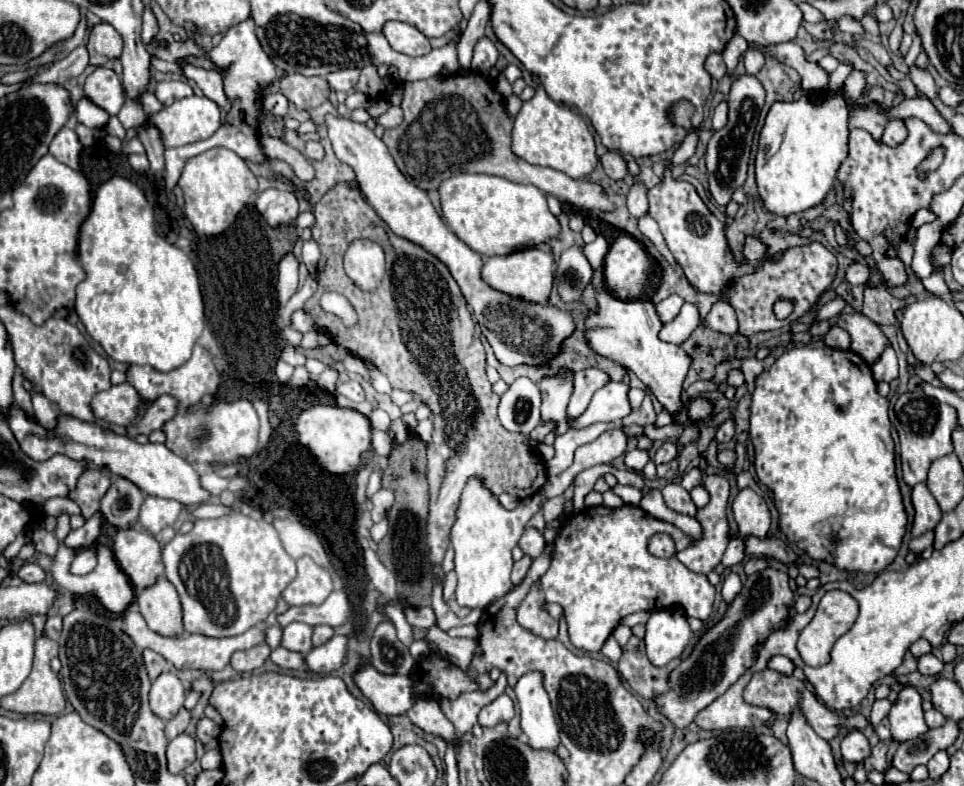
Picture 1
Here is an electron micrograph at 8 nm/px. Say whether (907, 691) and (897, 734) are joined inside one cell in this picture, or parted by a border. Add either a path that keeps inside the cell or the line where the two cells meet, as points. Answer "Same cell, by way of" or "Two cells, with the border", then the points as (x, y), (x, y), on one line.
Same cell, by way of (915, 699), (904, 727)

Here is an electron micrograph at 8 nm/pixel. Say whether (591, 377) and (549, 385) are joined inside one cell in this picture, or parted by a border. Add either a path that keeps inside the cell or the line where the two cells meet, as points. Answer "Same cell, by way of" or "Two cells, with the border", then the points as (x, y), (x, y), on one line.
Two cells, with the border (568, 420), (566, 410), (572, 392), (574, 391), (575, 373)

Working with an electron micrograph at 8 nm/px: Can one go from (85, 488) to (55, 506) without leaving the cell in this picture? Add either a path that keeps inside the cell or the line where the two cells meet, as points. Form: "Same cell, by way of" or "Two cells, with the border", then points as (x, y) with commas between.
Two cells, with the border (68, 497), (70, 498), (70, 500), (76, 502), (76, 504), (80, 507), (81, 515)

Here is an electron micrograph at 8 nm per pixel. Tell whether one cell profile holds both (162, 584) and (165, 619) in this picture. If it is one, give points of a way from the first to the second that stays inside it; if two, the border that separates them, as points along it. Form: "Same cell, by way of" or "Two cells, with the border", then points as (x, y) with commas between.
Same cell, by way of (158, 602)

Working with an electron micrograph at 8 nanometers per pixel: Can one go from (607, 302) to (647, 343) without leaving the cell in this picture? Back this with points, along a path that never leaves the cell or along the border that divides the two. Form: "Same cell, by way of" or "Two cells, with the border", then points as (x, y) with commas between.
Same cell, by way of (646, 341)

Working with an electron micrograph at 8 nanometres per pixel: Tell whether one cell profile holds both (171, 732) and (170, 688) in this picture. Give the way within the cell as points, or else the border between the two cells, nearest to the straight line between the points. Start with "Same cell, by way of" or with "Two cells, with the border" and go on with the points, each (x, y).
Two cells, with the border (165, 723), (168, 723), (172, 718), (174, 718), (174, 716), (176, 716), (176, 714), (178, 714), (178, 712), (183, 707)

